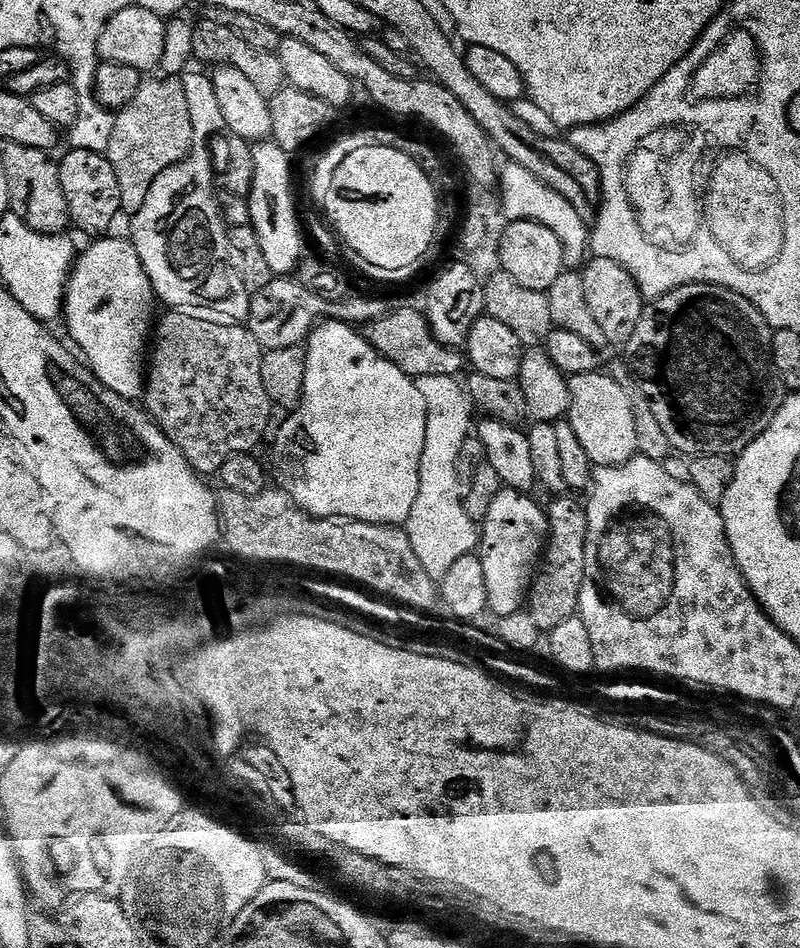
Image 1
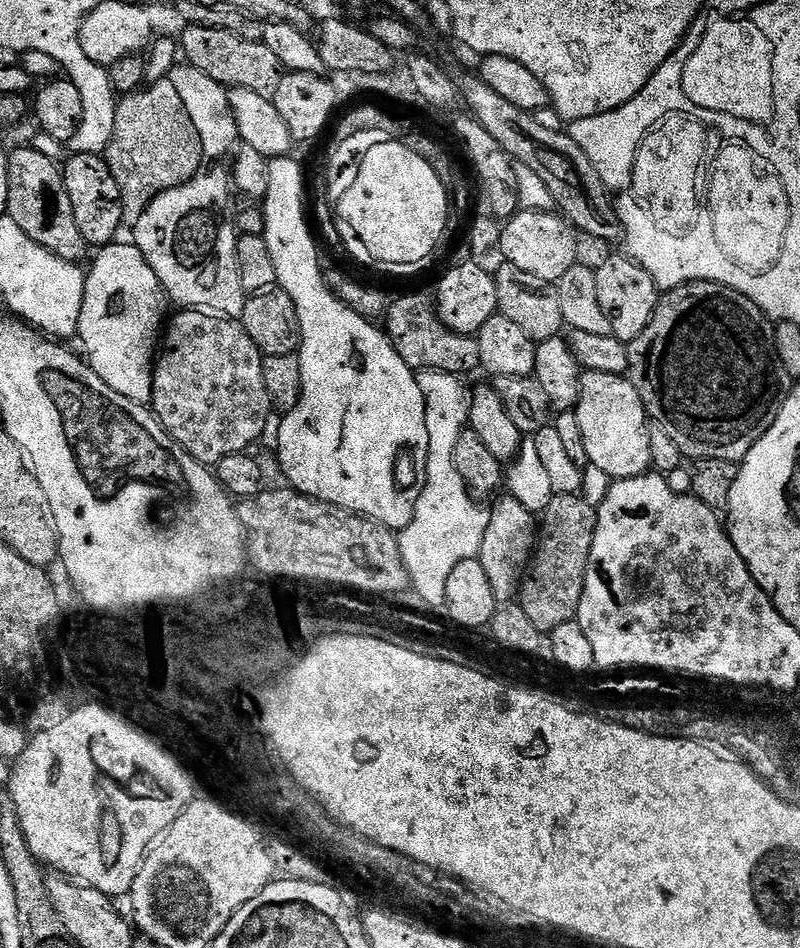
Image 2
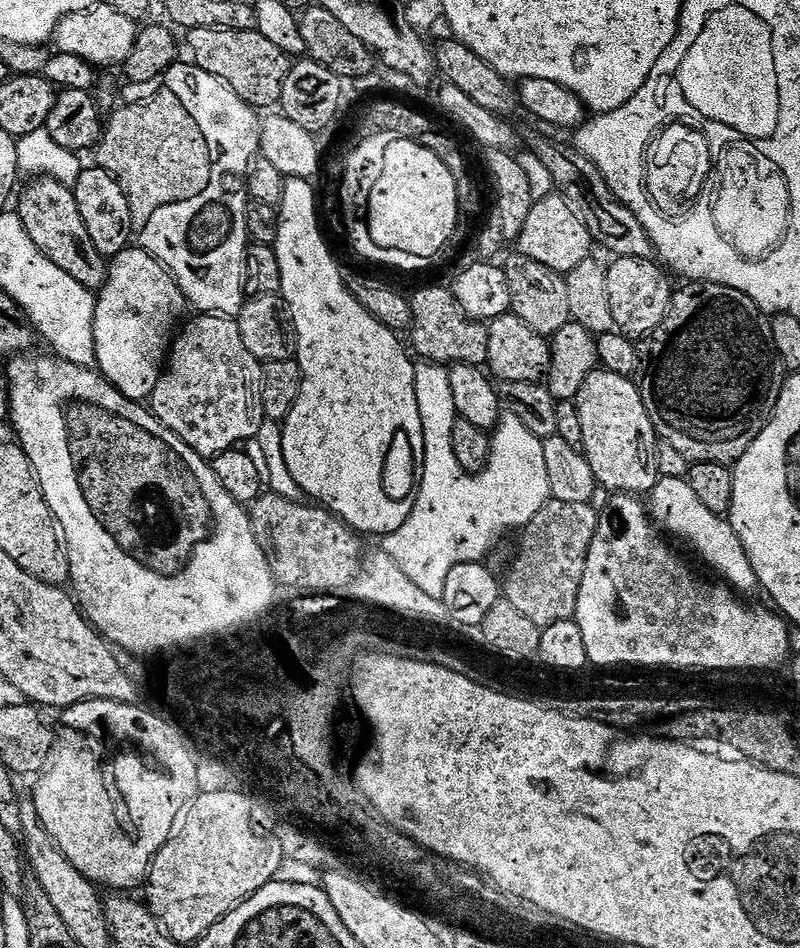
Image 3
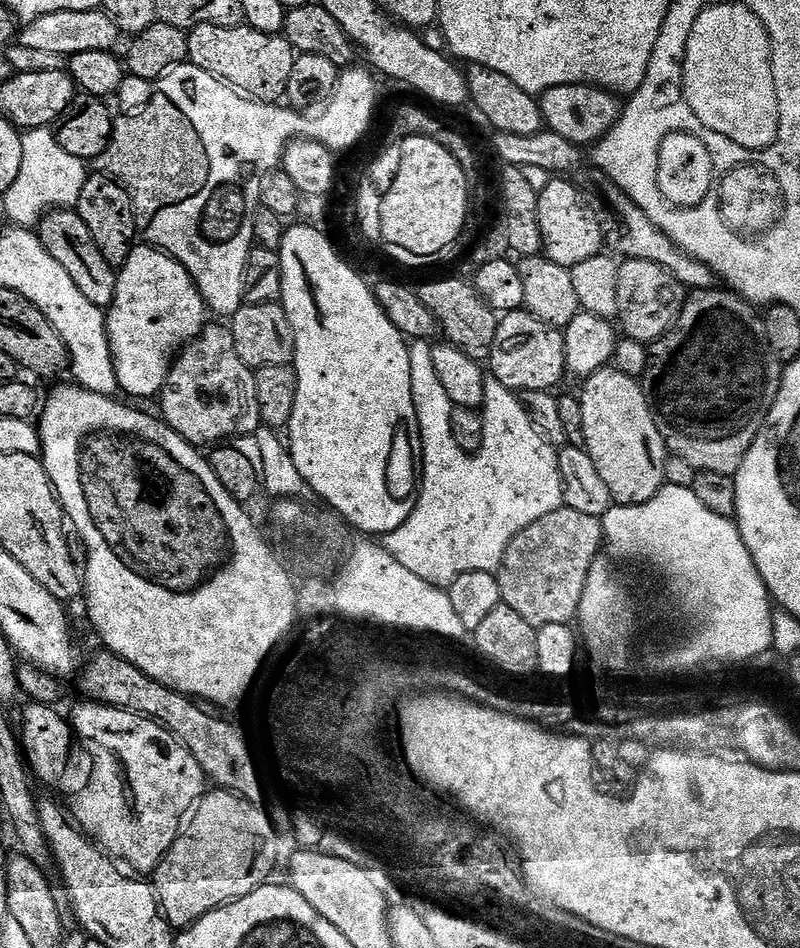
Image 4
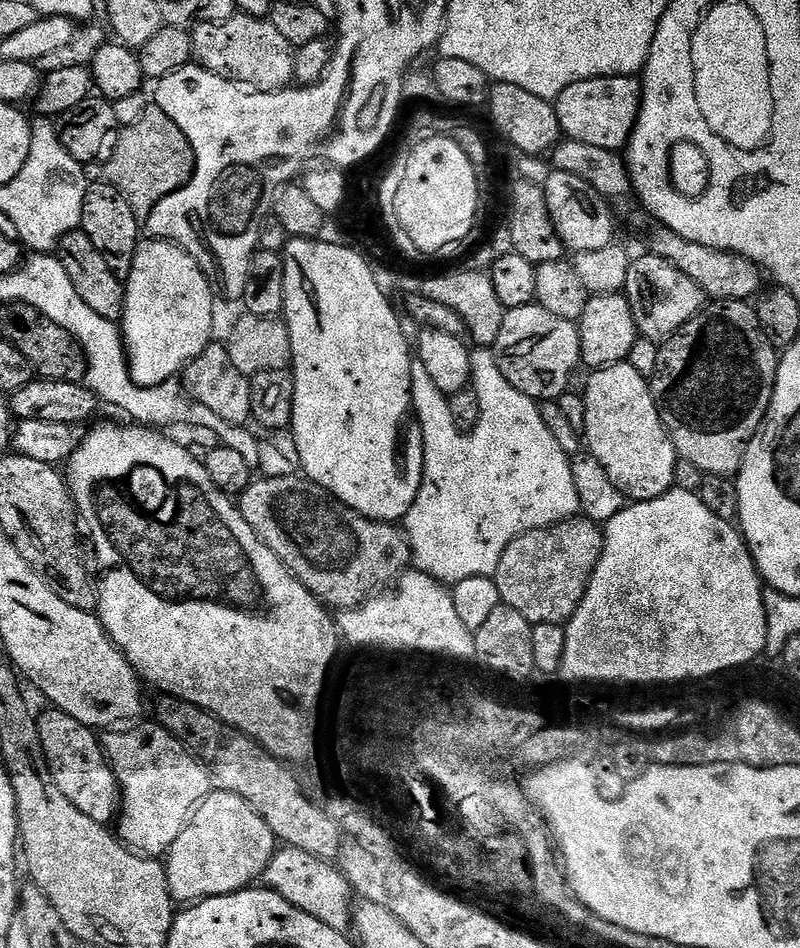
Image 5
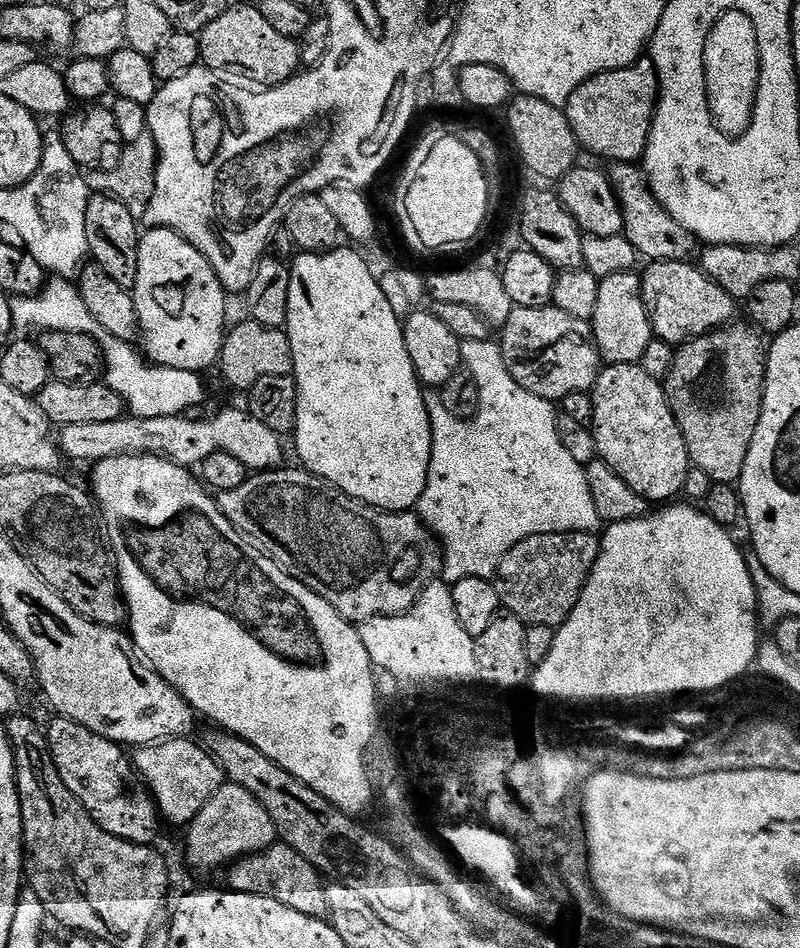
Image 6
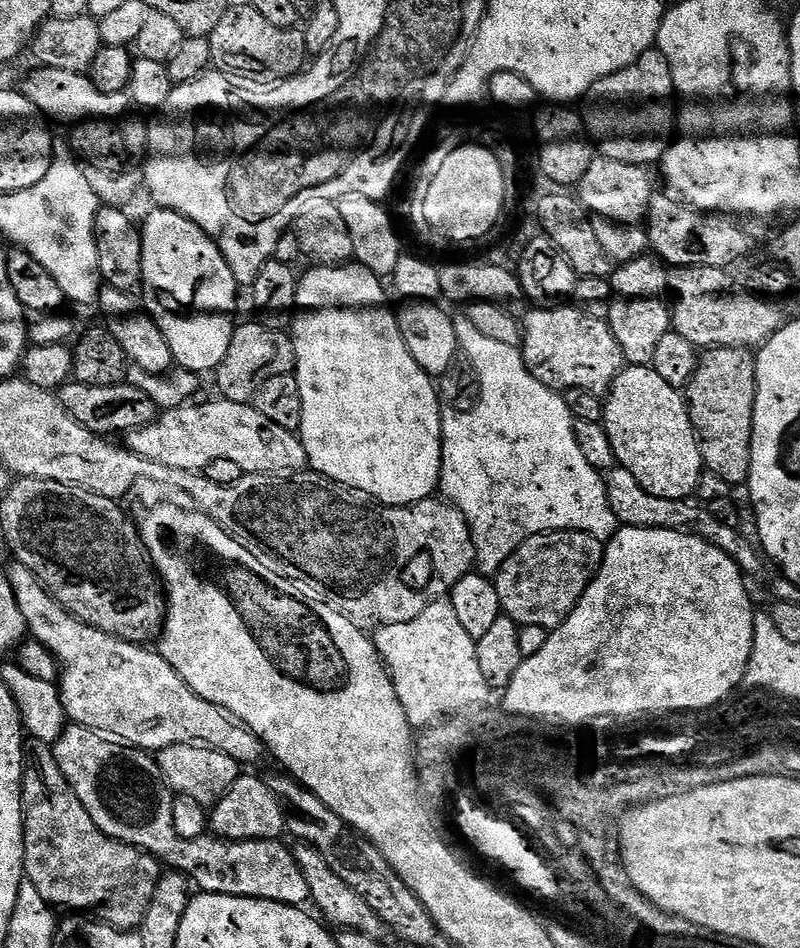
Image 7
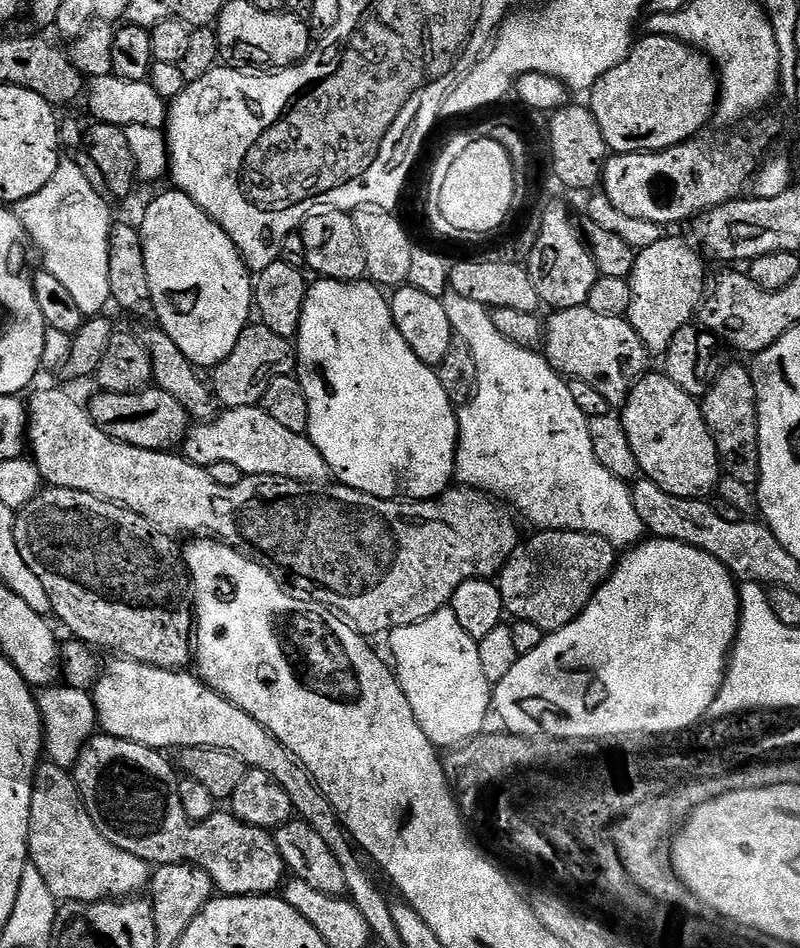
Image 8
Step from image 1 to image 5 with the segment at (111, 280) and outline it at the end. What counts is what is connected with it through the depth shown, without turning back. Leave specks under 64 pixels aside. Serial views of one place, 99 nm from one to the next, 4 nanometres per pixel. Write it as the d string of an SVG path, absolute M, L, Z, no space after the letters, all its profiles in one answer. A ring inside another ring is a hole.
M145 239L134 254L134 266L124 286L122 335L128 353L128 369L138 386L149 388L167 380L177 379L198 354L213 343L212 323L216 320L216 300L212 297L209 273L180 245L171 240Z

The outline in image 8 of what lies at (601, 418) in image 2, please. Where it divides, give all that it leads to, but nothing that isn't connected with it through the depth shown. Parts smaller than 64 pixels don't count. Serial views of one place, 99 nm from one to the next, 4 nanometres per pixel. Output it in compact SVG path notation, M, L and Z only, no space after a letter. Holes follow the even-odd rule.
M663 371L651 372L637 380L622 409L626 438L630 438L630 450L634 450L634 458L638 458L643 479L652 480L658 486L662 486L666 494L674 494L678 498L703 500L711 497L711 492L713 495L720 483L722 465L718 446L704 417L701 401L686 390L682 390L682 386L674 383Z

